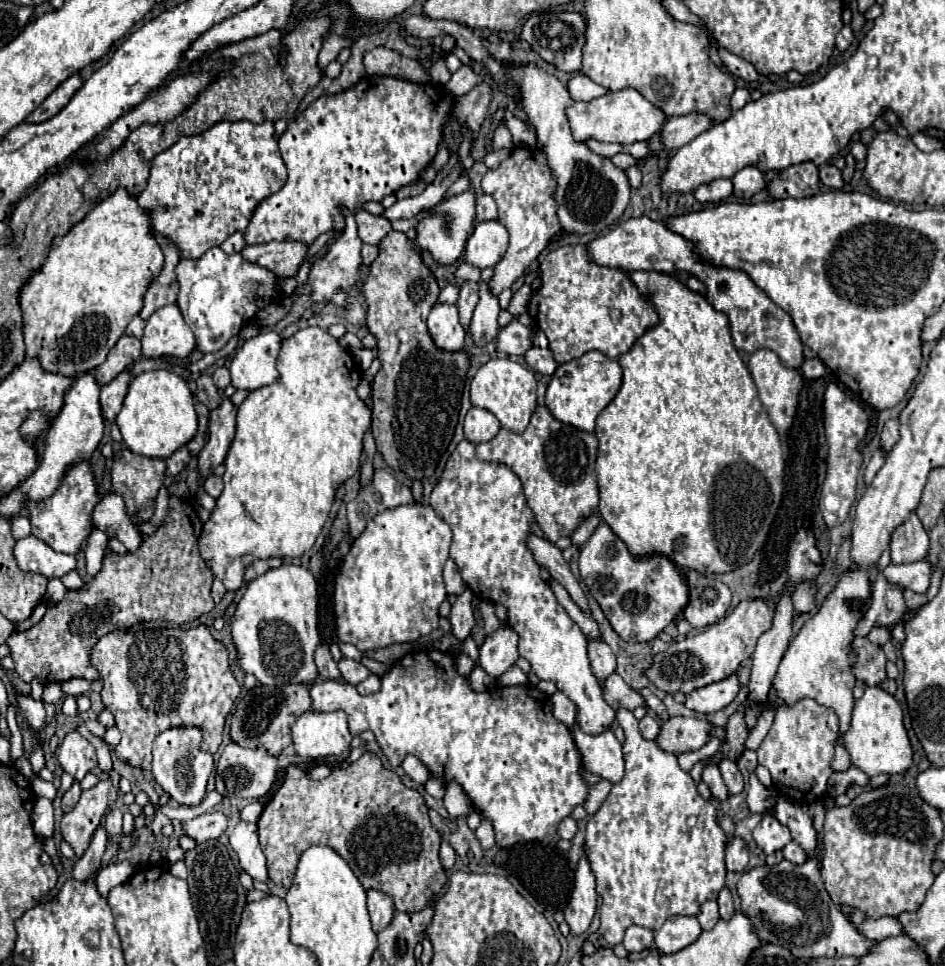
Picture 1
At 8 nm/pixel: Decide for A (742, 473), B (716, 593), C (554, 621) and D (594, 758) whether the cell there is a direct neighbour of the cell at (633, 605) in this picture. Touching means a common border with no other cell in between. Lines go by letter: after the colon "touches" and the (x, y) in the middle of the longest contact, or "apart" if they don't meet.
A: touches (638, 555)
B: touches (688, 592)
C: apart
D: apart

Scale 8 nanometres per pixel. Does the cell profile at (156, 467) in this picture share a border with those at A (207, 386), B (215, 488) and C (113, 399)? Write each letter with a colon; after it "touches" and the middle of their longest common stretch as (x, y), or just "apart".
A: apart
B: apart
C: apart

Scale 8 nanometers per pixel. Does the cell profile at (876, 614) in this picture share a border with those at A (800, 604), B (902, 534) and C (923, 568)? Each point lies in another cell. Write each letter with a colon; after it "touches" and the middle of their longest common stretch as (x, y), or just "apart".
A: apart
B: touches (890, 555)
C: touches (888, 580)

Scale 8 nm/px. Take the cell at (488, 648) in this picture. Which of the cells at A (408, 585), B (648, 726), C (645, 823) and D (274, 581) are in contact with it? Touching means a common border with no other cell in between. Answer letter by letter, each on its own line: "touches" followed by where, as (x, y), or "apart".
A: apart
B: apart
C: apart
D: apart

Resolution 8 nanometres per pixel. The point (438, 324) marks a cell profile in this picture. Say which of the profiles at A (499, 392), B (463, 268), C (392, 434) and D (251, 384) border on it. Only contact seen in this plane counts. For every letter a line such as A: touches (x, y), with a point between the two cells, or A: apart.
A: apart
B: apart
C: touches (432, 339)
D: apart

